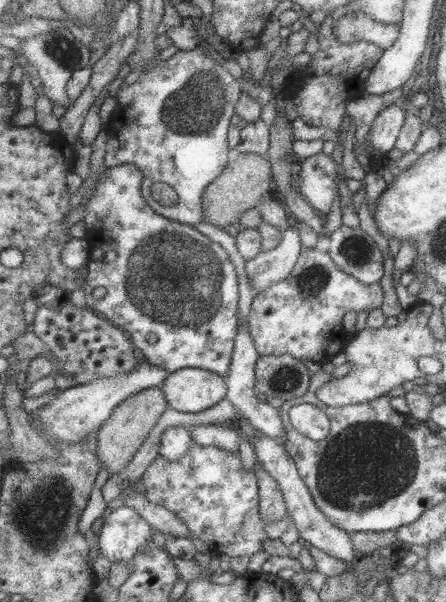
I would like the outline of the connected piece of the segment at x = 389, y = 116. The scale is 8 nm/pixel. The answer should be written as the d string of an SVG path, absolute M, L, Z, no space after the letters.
M392 103L378 113L369 133L372 150L388 153L397 143L405 123L404 109L399 103Z

